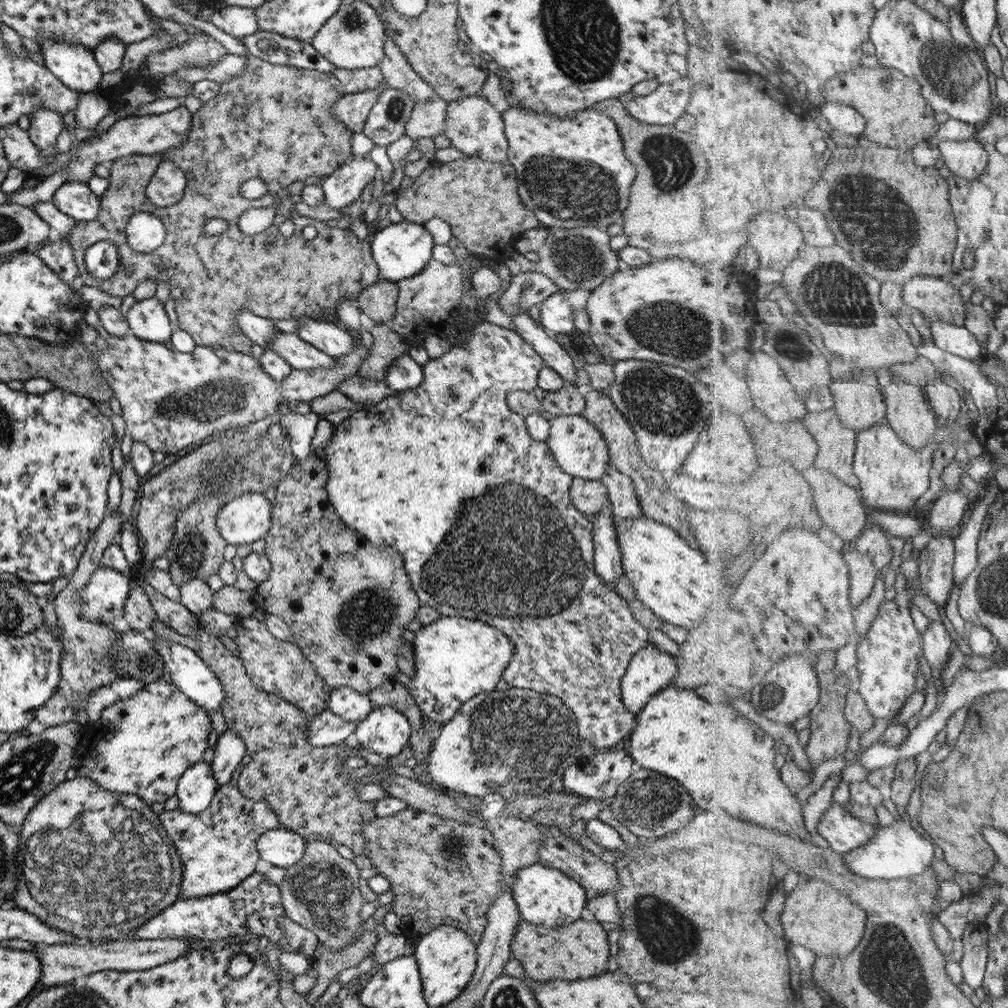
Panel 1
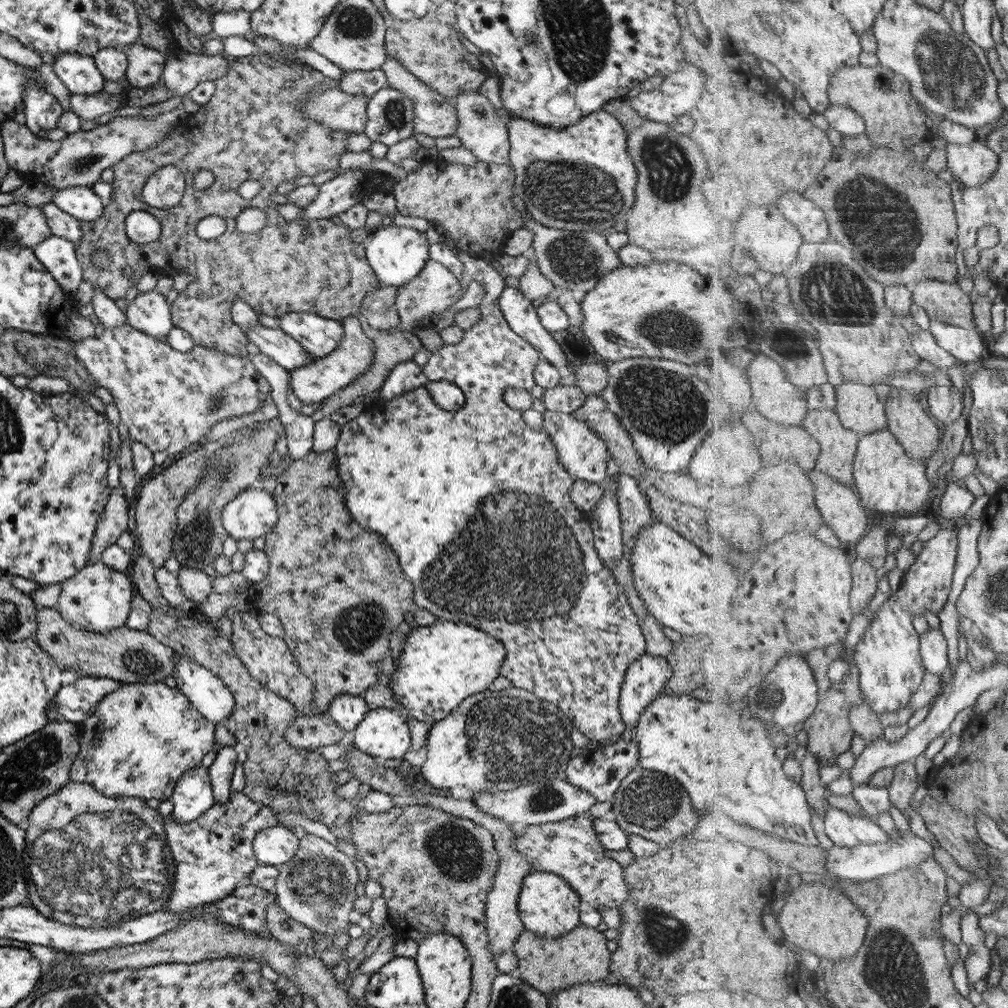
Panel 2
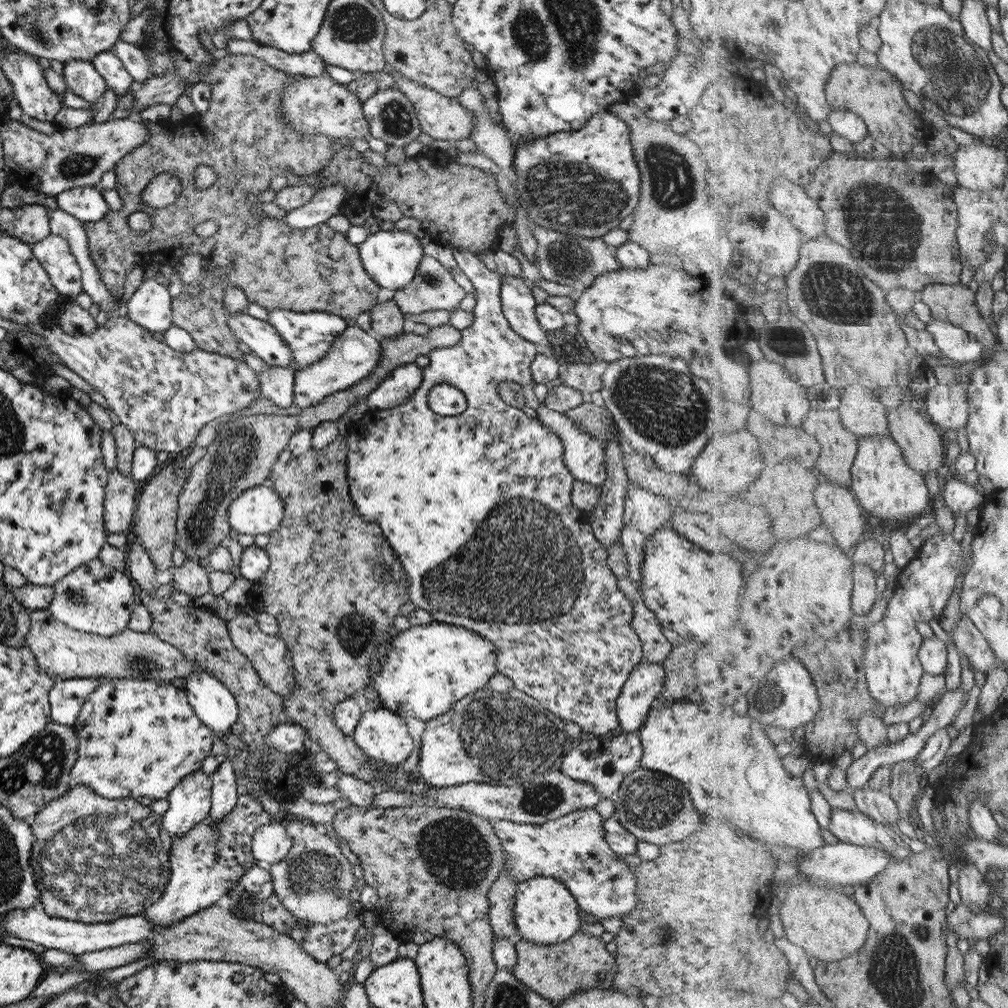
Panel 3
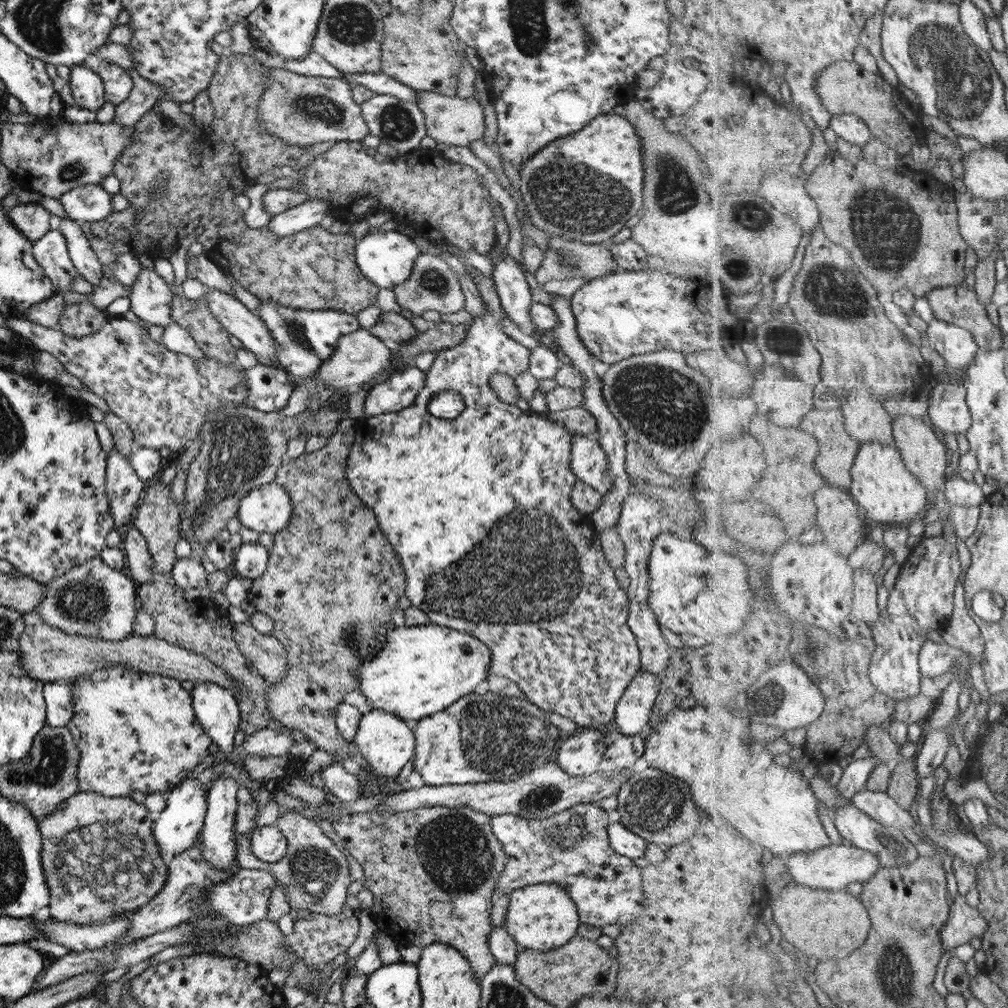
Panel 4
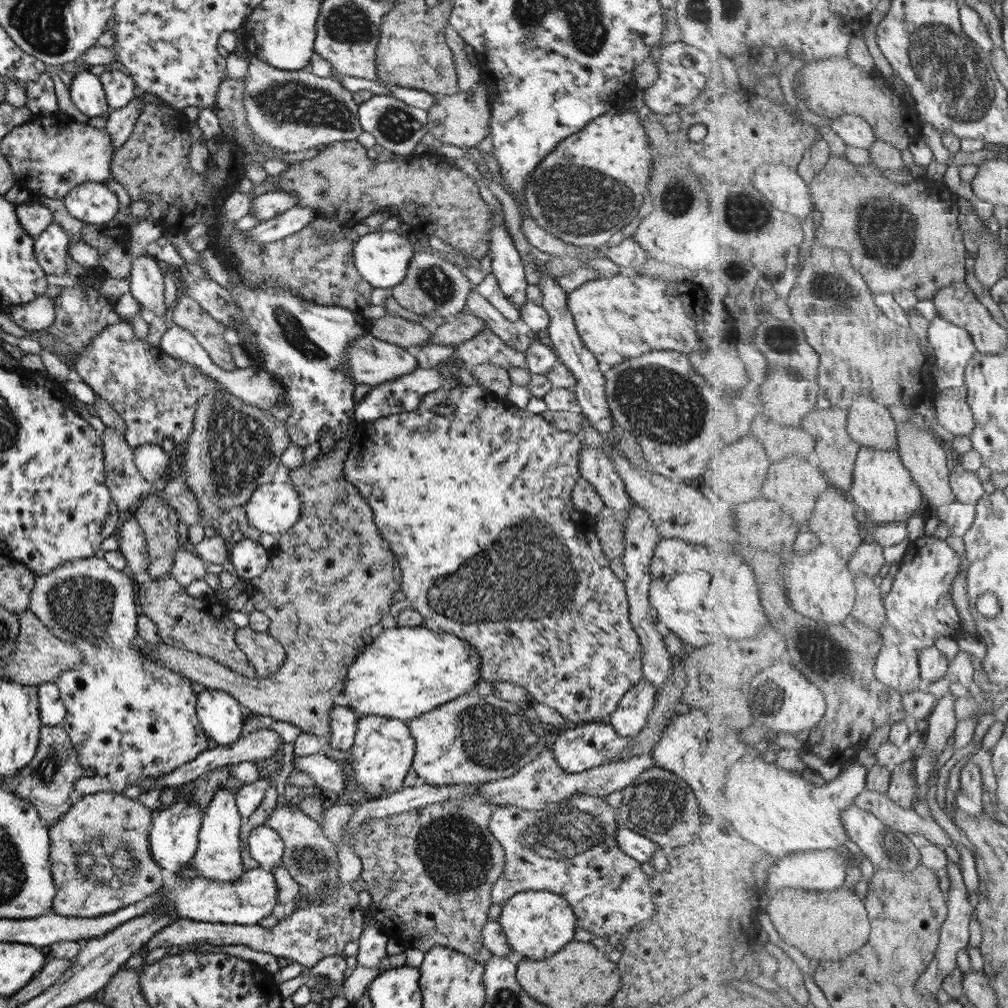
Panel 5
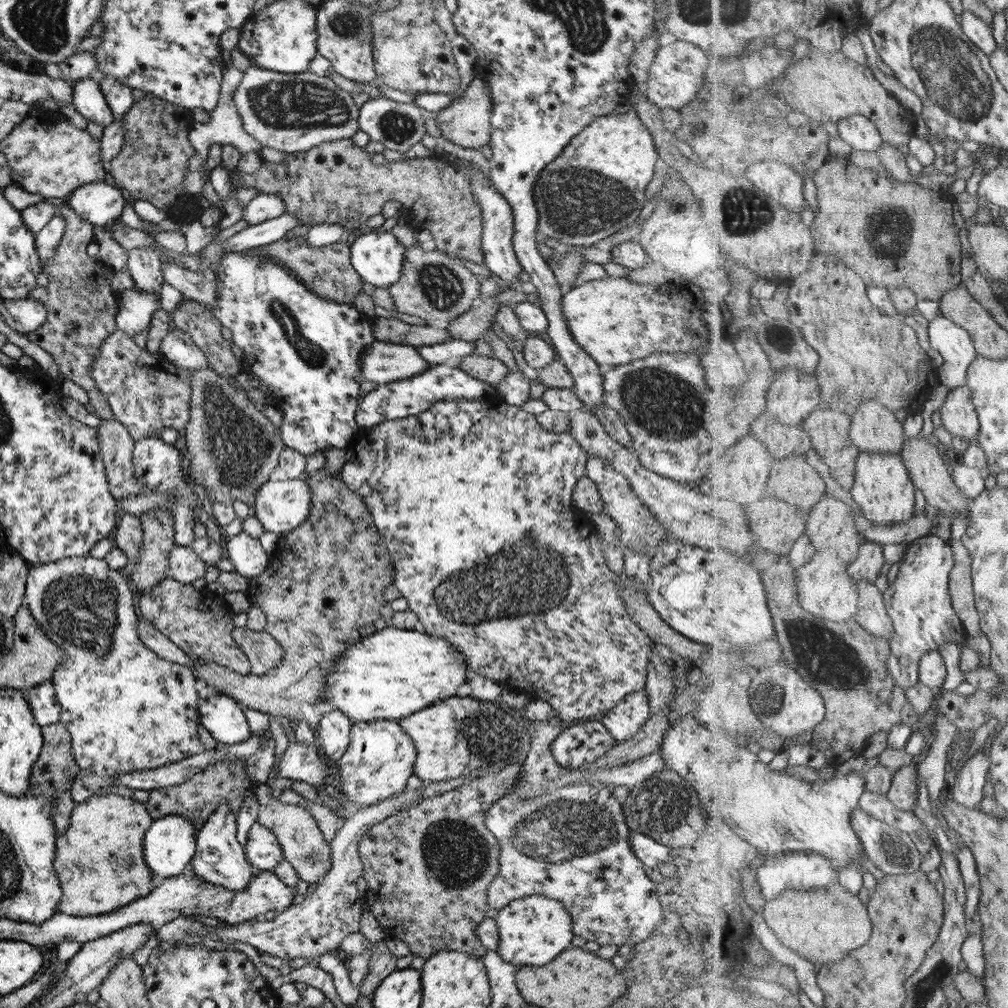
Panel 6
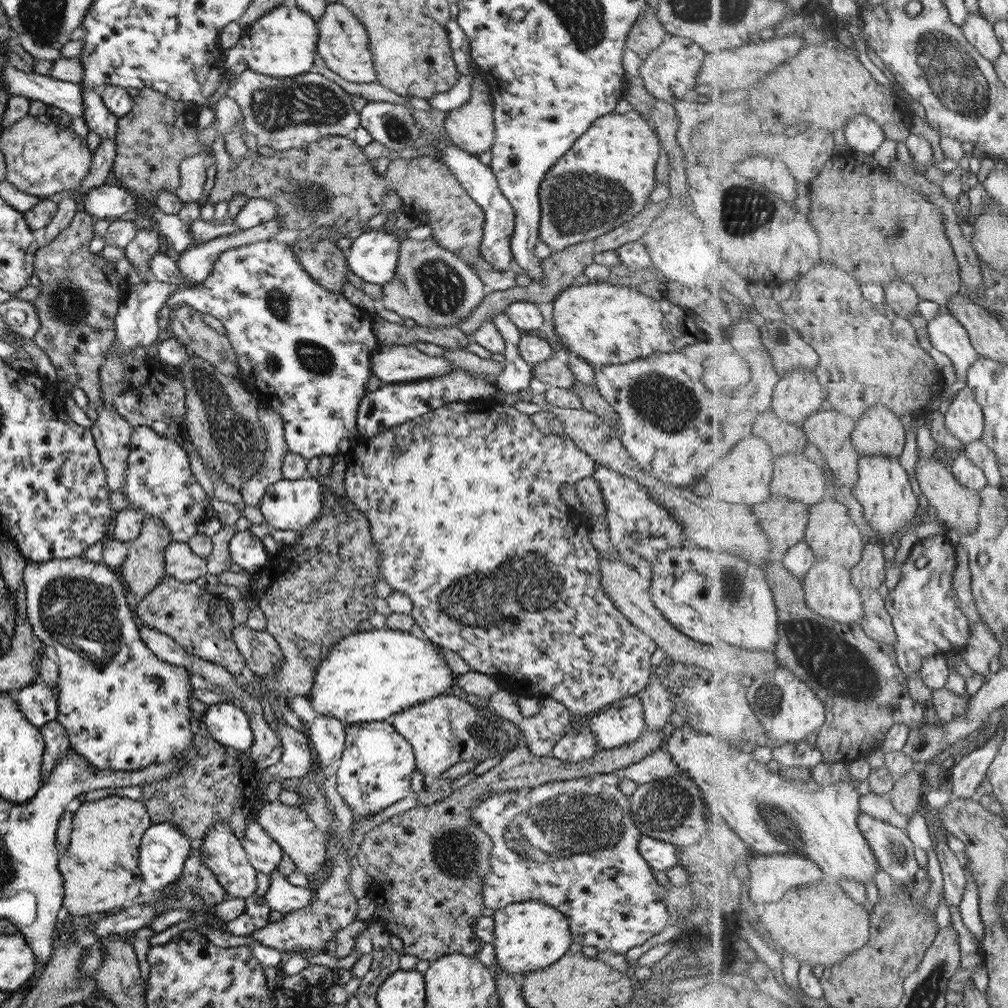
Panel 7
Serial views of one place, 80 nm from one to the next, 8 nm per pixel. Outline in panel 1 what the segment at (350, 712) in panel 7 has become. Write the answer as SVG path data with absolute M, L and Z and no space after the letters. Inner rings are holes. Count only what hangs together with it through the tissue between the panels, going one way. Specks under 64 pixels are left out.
M445 615L428 625L422 625L414 635L411 652L415 675L410 677L411 682L405 688L414 699L423 721L430 720L436 726L449 720L463 703L476 694L494 690L514 653L514 644L498 628L455 615Z

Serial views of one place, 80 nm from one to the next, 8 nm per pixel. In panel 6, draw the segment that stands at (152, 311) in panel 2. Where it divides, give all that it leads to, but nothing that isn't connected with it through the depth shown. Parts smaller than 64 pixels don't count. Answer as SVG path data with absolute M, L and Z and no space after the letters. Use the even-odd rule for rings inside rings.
M150 245L127 249L127 274L133 280L133 287L142 292L158 292L162 282L159 253Z

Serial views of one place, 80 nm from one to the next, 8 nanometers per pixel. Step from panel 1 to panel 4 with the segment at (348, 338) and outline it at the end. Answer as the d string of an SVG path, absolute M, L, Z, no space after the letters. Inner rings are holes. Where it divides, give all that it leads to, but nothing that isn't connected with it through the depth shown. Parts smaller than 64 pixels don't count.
M260 300L255 315L260 318L274 340L276 361L273 366L289 373L295 387L302 385L303 381L308 381L314 370L330 357L339 337L360 328L355 319L356 315L345 314L342 311L303 310L281 306L276 302L260 302Z

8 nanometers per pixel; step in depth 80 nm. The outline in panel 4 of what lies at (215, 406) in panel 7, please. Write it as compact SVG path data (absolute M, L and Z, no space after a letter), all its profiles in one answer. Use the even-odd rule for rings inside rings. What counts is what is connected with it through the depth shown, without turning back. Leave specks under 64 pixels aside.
M228 404L225 408L208 412L199 427L199 453L191 461L185 480L185 502L180 512L180 537L199 553L203 544L218 537L227 520L237 510L245 494L257 486L272 483L285 455L287 443L303 431L306 436L331 437L336 430L340 412L333 406L320 408L309 418L284 417L277 411L261 412L248 404Z

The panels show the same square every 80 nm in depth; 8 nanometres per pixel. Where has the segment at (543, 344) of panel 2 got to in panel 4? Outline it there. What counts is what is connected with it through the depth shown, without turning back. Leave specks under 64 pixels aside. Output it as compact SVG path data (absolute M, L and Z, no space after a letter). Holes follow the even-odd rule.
M501 253L502 257L503 259L495 261L492 270L492 279L501 310L515 326L527 328L531 335L535 328L528 313L532 303L530 288L523 279L524 272L519 269L517 263L509 255Z

